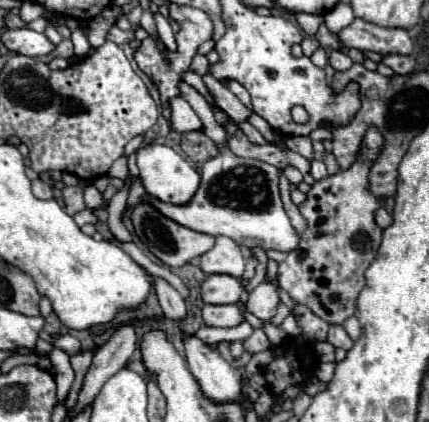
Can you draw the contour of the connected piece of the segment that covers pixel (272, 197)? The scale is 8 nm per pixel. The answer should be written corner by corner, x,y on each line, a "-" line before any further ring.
179,81
179,91
181,97
193,107
193,111
201,117
205,135
217,143
219,155
213,157
203,165
201,171
201,185
195,197
187,205
171,205
163,203
153,197
145,197
143,201
151,201
165,217
171,217
183,227
189,227
199,233
207,235
225,235
231,237
233,241
243,241
243,239
259,239
265,243
247,243
249,249
261,247
265,251
277,249
277,251
293,251
299,245
299,233
291,225
281,197
279,197
279,169
263,163
263,161
253,161
253,159
243,159
237,157
235,153
229,151
227,147
227,133
225,129
213,119
213,111
203,95
199,95
191,85
185,81

